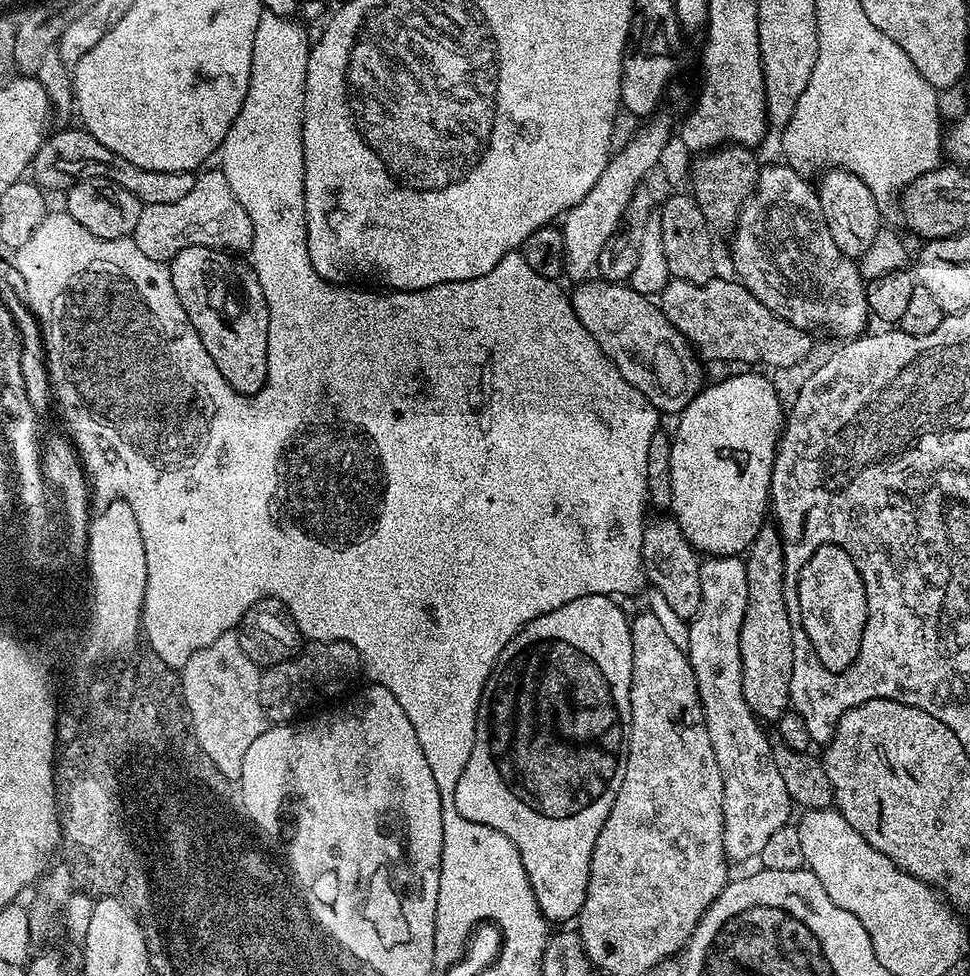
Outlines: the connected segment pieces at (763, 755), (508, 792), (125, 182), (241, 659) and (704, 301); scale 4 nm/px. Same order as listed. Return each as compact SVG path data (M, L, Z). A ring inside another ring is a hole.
M708 556L700 562L702 602L698 614L692 617L689 628L688 660L694 670L699 688L700 701L704 707L706 730L710 730L710 746L714 746L714 758L718 758L718 770L722 770L724 783L724 849L729 861L752 860L760 855L762 846L783 824L789 823L788 816L794 811L790 794L786 794L786 782L778 774L772 757L773 741L763 732L761 721L750 710L742 694L742 654L740 635L742 618L746 618L748 583L746 566L740 556Z
M610 596L574 598L574 602L566 602L566 606L558 606L558 610L550 610L521 627L519 634L506 646L506 650L502 650L498 662L492 667L484 693L480 696L474 750L470 750L470 762L466 762L466 770L462 770L462 778L458 778L458 788L454 790L454 806L458 814L462 814L462 818L470 822L478 822L482 826L490 826L506 834L506 838L514 842L522 858L522 866L526 866L526 878L530 878L530 886L534 890L534 898L538 902L540 913L548 922L575 921L579 917L582 902L586 902L586 886L594 846L610 814L610 806L614 806L618 786L622 786L622 774L626 774L628 727L632 721L630 714L630 682L632 681L630 630L632 625L629 613L624 613L616 604L619 603Z
M87 129L62 130L49 135L44 144L36 151L31 162L30 172L33 181L45 190L65 191L78 181L86 178L106 178L118 186L125 187L130 194L134 194L143 205L165 205L178 202L186 198L194 188L197 175L193 172L154 171L135 166L126 158L121 158L114 150L107 149L102 142L98 142Z
M235 631L214 638L214 642L210 642L205 648L198 649L184 665L188 668L188 672L184 672L184 693L188 692L185 698L186 705L193 711L193 719L196 722L193 734L218 770L222 770L222 774L229 779L239 781L242 770L240 754L246 752L242 750L242 744L250 744L248 741L250 730L252 730L253 738L256 738L258 734L262 734L270 727L270 718L262 718L264 710L258 710L258 705L262 703L262 697L260 697L261 669L246 654L246 650L242 650L239 635Z
M713 278L710 282L705 284L691 284L685 280L669 279L668 285L663 288L658 297L658 305L661 311L664 312L666 319L668 319L674 327L676 327L681 334L688 339L688 343L692 345L693 349L705 361L708 360L737 360L740 366L760 366L756 364L769 364L772 368L792 368L795 364L800 364L808 356L808 351L812 348L812 340L808 337L809 333L805 329L794 326L790 322L786 322L780 316L775 316L770 310L766 310L766 306L762 306L762 302L758 302L758 298L754 298L754 294L750 294L750 290L746 290L743 284L737 282L735 279L720 280L720 278Z

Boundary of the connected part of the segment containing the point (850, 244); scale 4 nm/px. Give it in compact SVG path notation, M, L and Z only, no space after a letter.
M829 168L819 180L818 195L822 214L826 218L826 226L830 226L834 243L838 245L838 250L842 250L842 254L859 258L882 230L880 224L882 206L874 198L874 194L870 194L870 186L866 186L866 182L862 182L862 178L858 178L858 174L850 170Z

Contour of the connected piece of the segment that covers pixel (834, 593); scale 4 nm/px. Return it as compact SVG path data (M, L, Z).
M824 544L807 560L796 580L798 619L803 623L812 649L828 670L841 672L857 657L868 617L868 595L861 574L846 550L837 544Z

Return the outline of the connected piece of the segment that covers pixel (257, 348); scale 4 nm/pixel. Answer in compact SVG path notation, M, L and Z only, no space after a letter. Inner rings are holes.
M186 246L186 250L172 257L170 267L178 302L182 302L182 310L186 310L194 330L198 330L206 354L214 358L214 366L218 366L222 378L226 378L236 392L252 396L262 391L268 380L268 307L256 273L240 260L243 259L219 248Z

